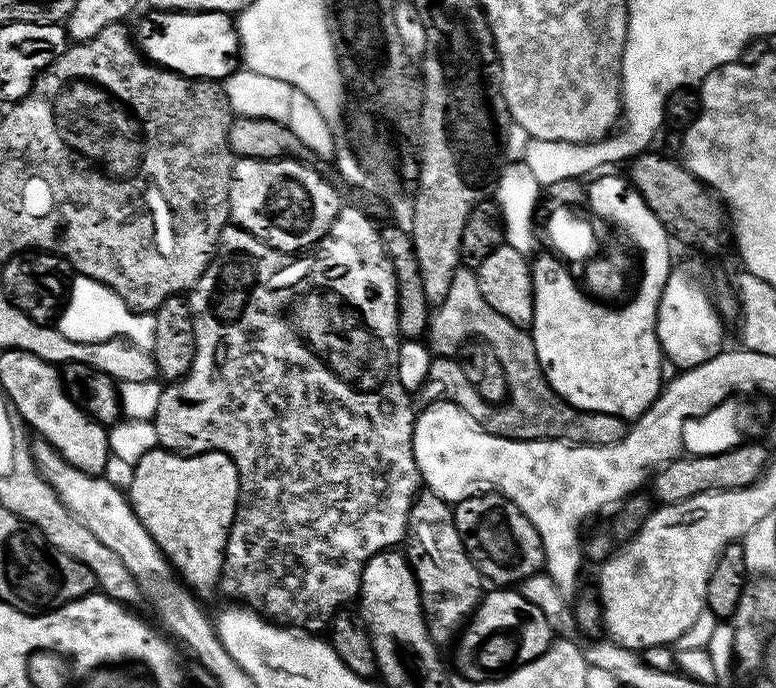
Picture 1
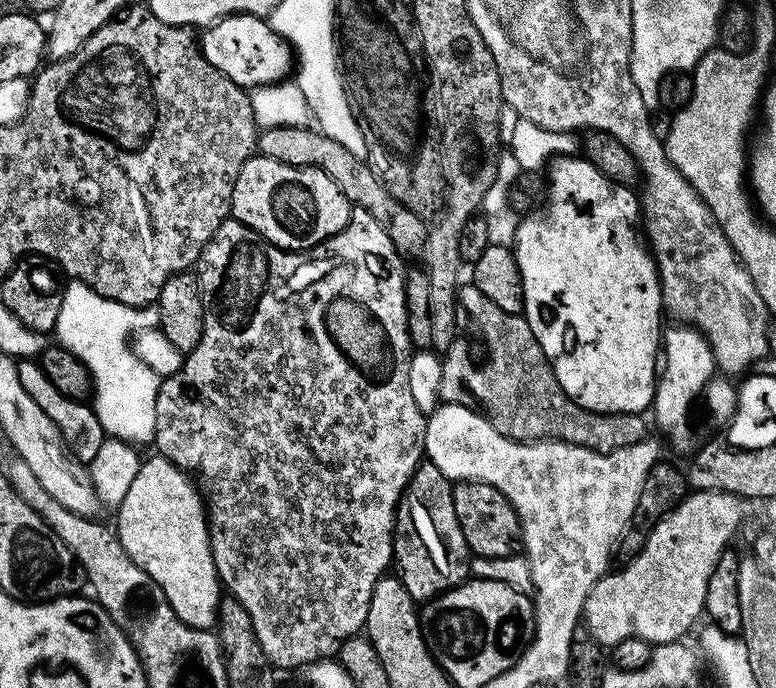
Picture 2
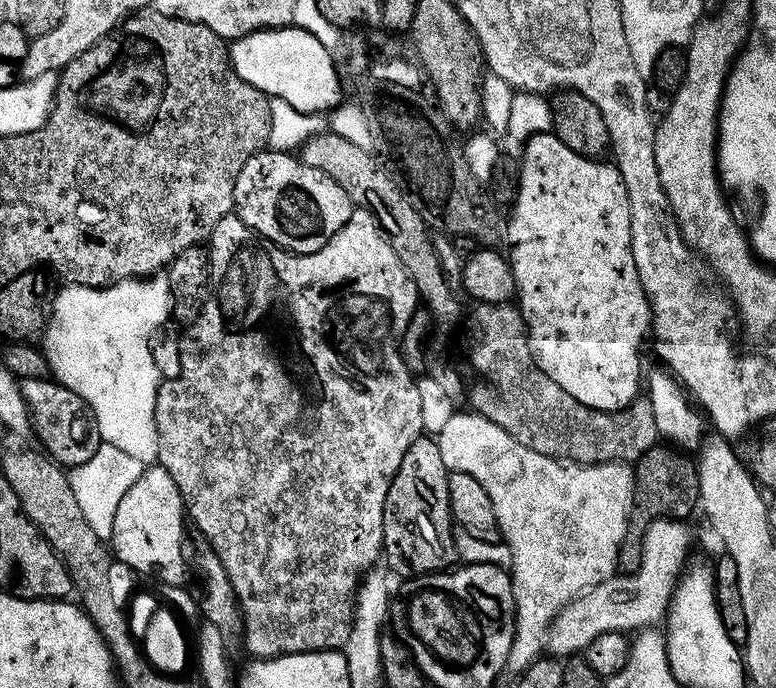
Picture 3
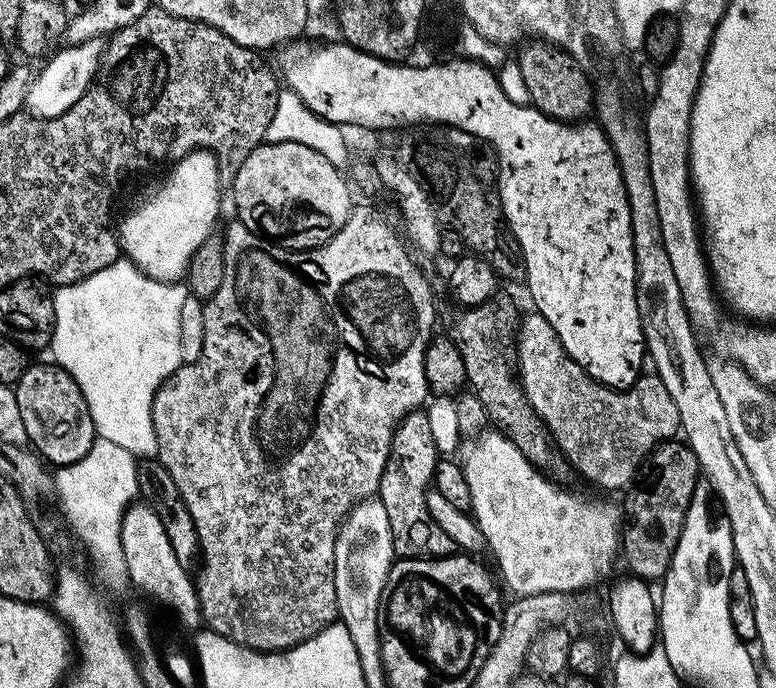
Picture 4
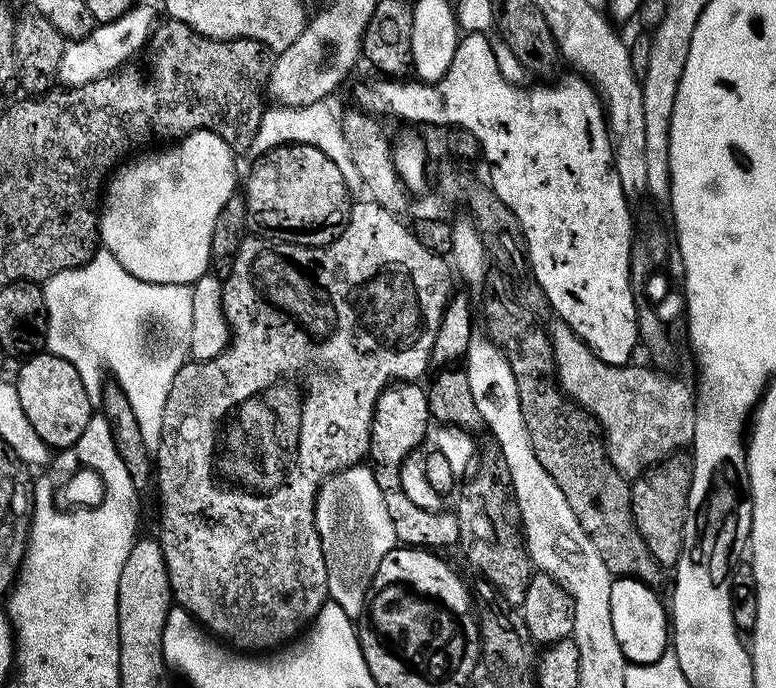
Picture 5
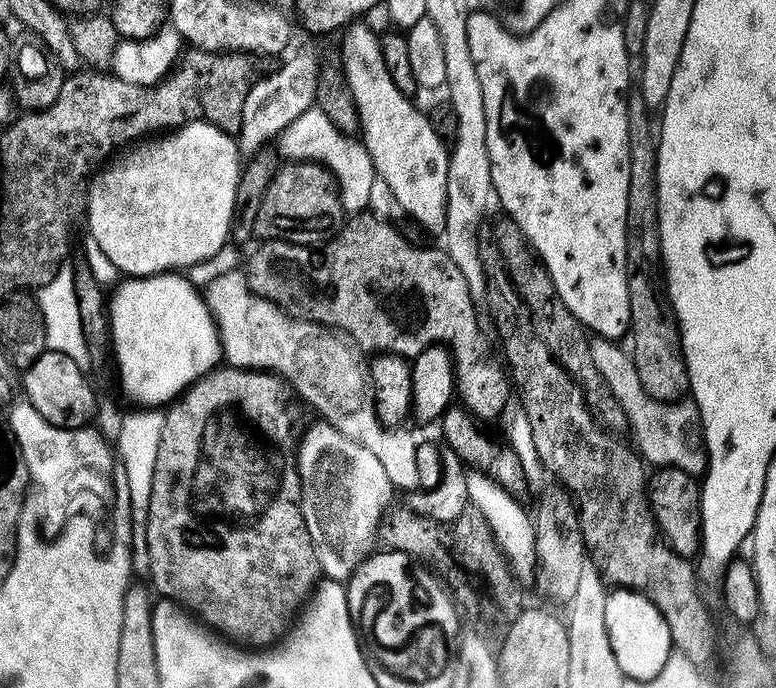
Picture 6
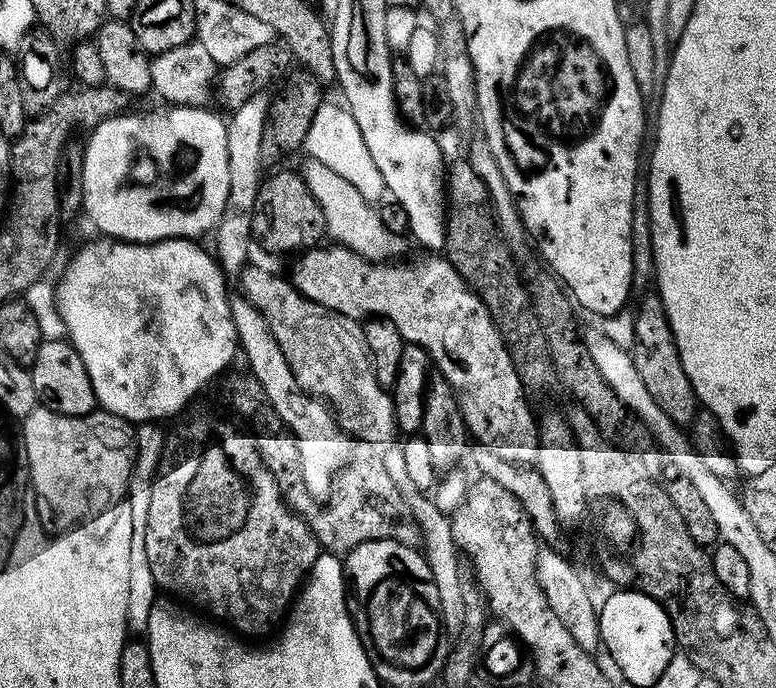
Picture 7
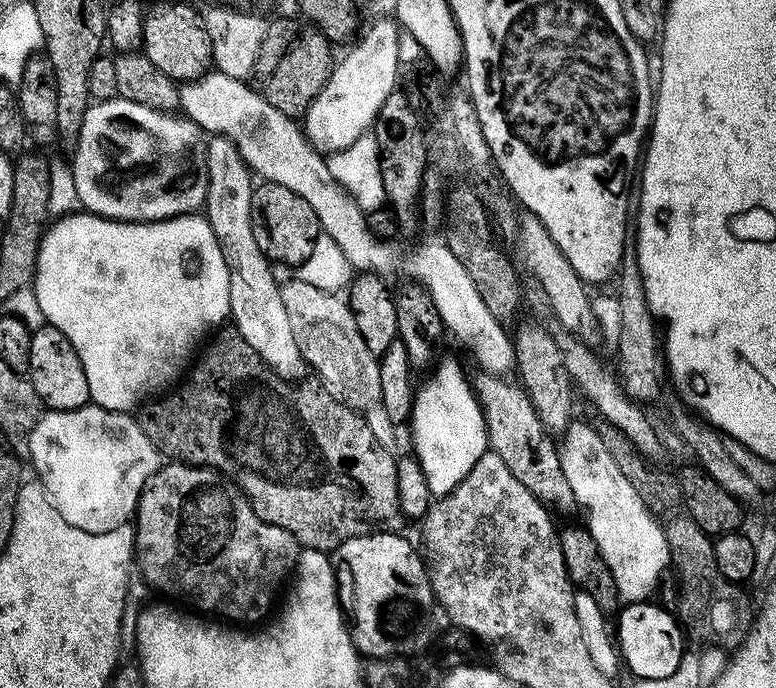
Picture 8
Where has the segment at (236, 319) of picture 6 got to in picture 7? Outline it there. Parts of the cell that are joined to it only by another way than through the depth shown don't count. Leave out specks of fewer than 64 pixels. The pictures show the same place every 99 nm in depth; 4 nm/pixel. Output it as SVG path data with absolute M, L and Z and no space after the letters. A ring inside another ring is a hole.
M254 264L245 267L238 279L243 297L268 320L279 350L295 374L296 384L308 395L328 404L340 428L353 439L377 446L389 443L397 431L396 415L389 391L381 387L374 376L363 325L305 298L289 279L274 276Z

